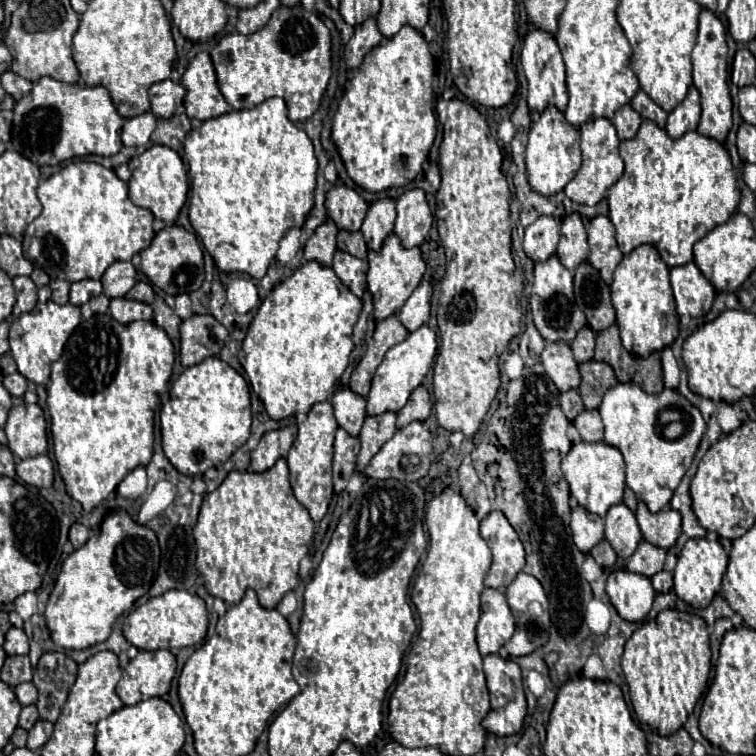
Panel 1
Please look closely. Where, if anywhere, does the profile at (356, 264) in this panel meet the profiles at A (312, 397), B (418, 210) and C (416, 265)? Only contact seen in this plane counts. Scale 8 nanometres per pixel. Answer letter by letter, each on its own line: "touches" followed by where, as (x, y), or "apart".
A: touches (345, 285)
B: apart
C: touches (366, 273)

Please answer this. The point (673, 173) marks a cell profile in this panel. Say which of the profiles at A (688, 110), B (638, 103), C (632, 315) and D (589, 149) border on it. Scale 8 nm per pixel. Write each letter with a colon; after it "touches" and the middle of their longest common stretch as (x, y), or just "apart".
A: touches (678, 137)
B: touches (655, 123)
C: touches (655, 249)
D: touches (623, 169)

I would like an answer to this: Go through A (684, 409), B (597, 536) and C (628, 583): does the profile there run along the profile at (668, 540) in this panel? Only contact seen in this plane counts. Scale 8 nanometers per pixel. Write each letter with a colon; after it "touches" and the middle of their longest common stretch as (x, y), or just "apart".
A: touches (649, 509)
B: apart
C: apart

